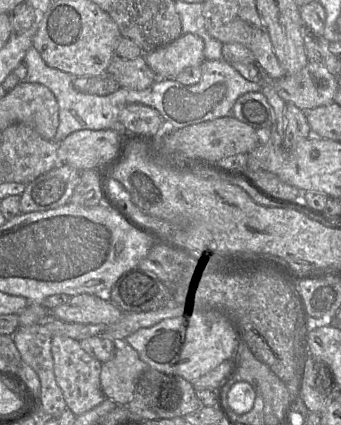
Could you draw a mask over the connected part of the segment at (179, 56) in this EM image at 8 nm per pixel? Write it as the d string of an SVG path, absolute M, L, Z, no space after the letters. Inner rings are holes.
M187 33L142 56L158 78L176 78L184 69L202 65L205 61L204 41L198 35Z

